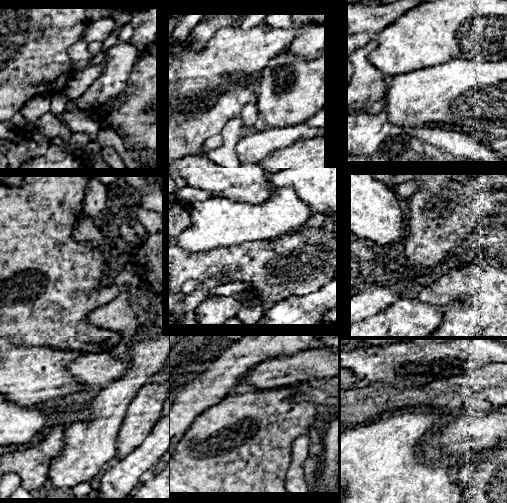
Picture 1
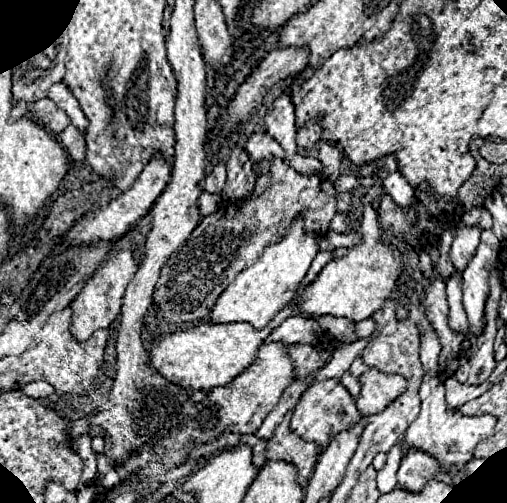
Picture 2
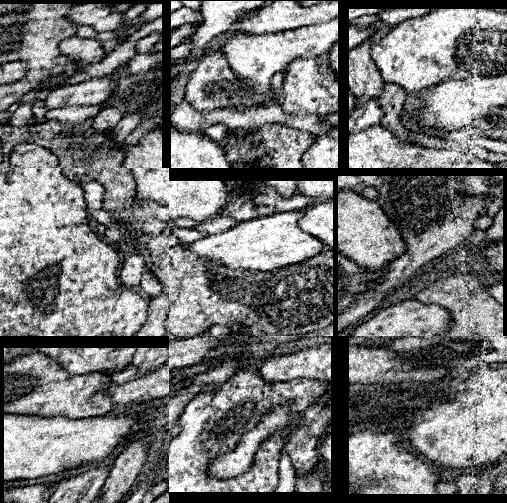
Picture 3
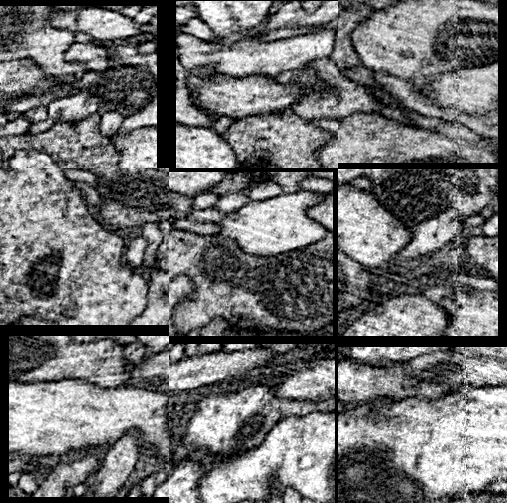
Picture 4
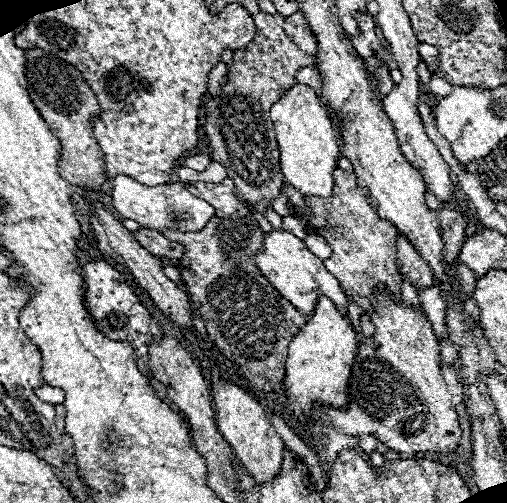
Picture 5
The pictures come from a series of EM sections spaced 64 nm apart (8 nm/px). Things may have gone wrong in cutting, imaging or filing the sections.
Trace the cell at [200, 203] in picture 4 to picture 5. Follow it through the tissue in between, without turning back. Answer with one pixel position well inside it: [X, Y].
[281, 205]

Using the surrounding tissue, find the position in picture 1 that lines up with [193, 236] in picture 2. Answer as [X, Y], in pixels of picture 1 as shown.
[284, 301]

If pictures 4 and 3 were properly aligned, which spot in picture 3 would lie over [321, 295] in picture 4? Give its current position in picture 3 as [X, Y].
[320, 306]

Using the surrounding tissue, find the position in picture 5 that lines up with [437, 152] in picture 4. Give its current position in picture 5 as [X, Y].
[423, 387]

